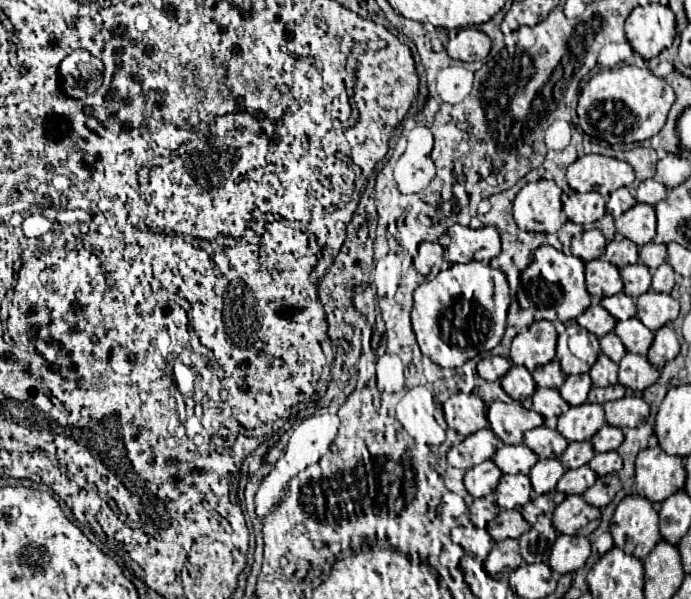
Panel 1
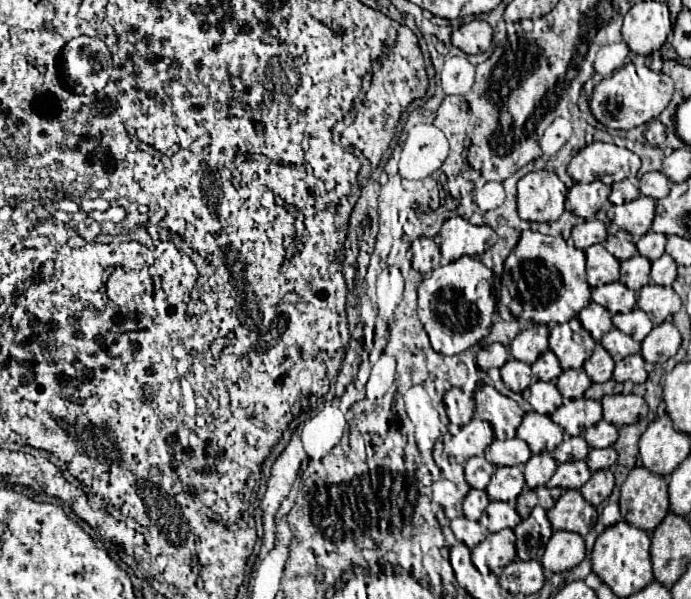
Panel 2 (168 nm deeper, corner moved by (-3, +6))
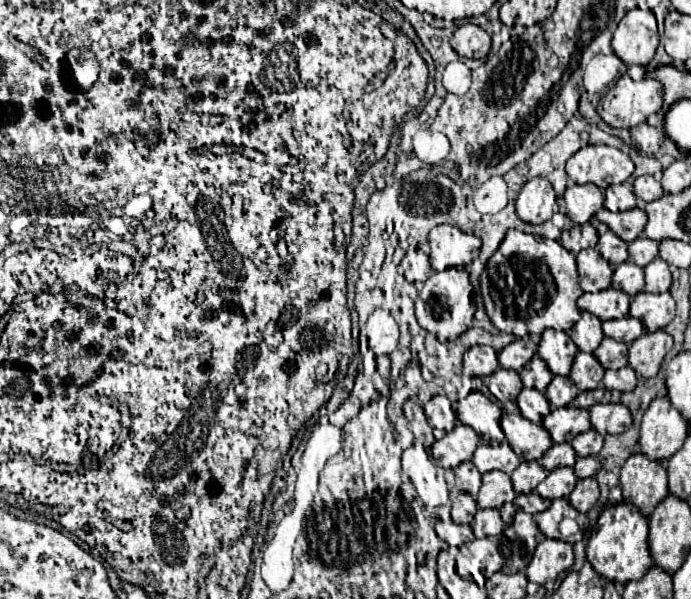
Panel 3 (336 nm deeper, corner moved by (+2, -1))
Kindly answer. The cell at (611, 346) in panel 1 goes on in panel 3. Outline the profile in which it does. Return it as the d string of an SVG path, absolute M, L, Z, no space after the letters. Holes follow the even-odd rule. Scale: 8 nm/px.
M609 337L601 341L593 355L599 359L603 369L621 369L627 365L627 345Z

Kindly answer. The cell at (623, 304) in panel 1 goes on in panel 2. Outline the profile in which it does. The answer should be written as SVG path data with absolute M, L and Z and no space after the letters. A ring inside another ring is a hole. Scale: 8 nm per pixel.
M612 282L592 290L592 300L610 310L610 314L630 312L636 308L636 292L622 286L622 282Z

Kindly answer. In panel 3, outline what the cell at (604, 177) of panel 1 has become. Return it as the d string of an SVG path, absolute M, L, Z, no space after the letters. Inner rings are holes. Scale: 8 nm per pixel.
M587 145L567 161L567 175L575 183L607 187L631 177L635 165L627 153L609 145Z

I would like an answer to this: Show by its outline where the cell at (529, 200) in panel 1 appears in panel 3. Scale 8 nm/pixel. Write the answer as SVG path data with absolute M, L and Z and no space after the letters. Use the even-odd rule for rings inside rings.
M543 177L529 179L523 187L521 193L515 201L517 205L517 215L525 223L543 223L551 219L555 213L555 191L551 183Z

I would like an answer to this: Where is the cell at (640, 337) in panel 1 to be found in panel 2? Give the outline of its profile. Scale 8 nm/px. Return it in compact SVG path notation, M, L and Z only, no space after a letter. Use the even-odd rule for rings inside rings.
M634 308L628 314L612 316L612 322L614 322L614 326L618 330L622 330L628 336L632 336L636 342L642 342L650 334L650 330L652 330L652 322L650 322L648 314L638 310L638 308Z

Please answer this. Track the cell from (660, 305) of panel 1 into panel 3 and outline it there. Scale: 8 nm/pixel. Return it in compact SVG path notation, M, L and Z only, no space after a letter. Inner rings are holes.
M637 293L631 299L631 317L637 317L647 331L659 331L663 329L673 317L675 317L675 299L671 293Z

